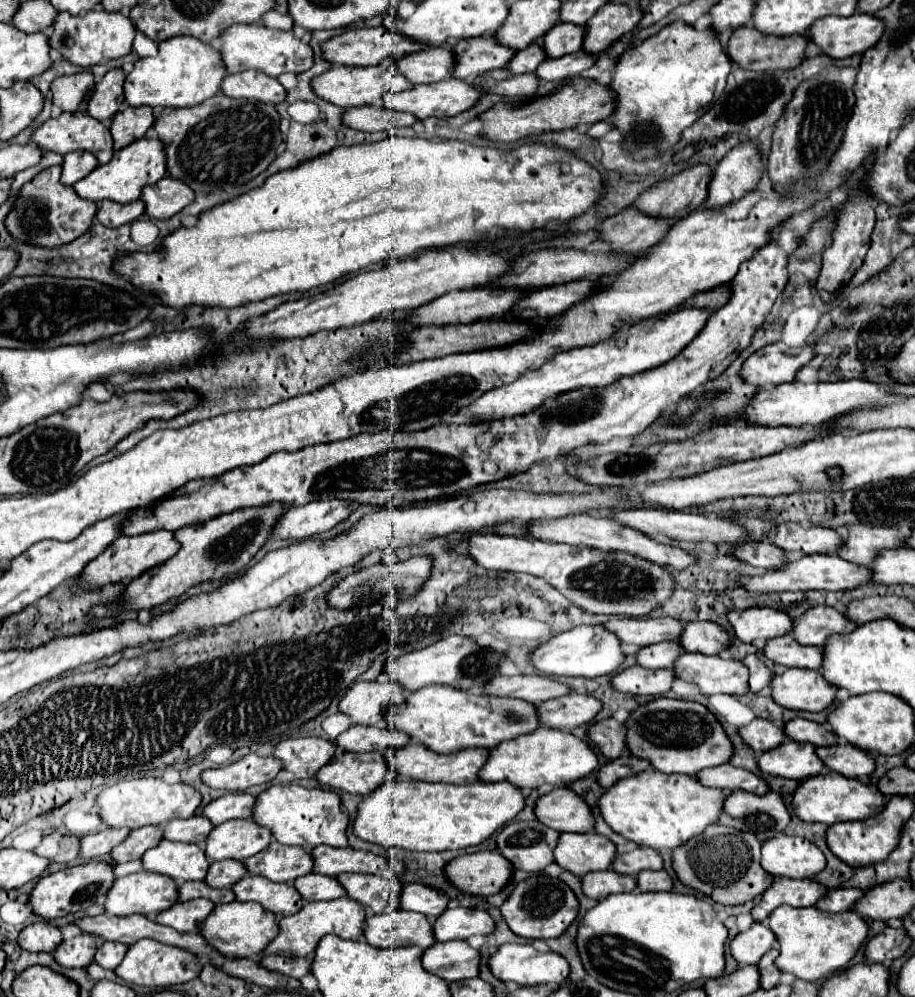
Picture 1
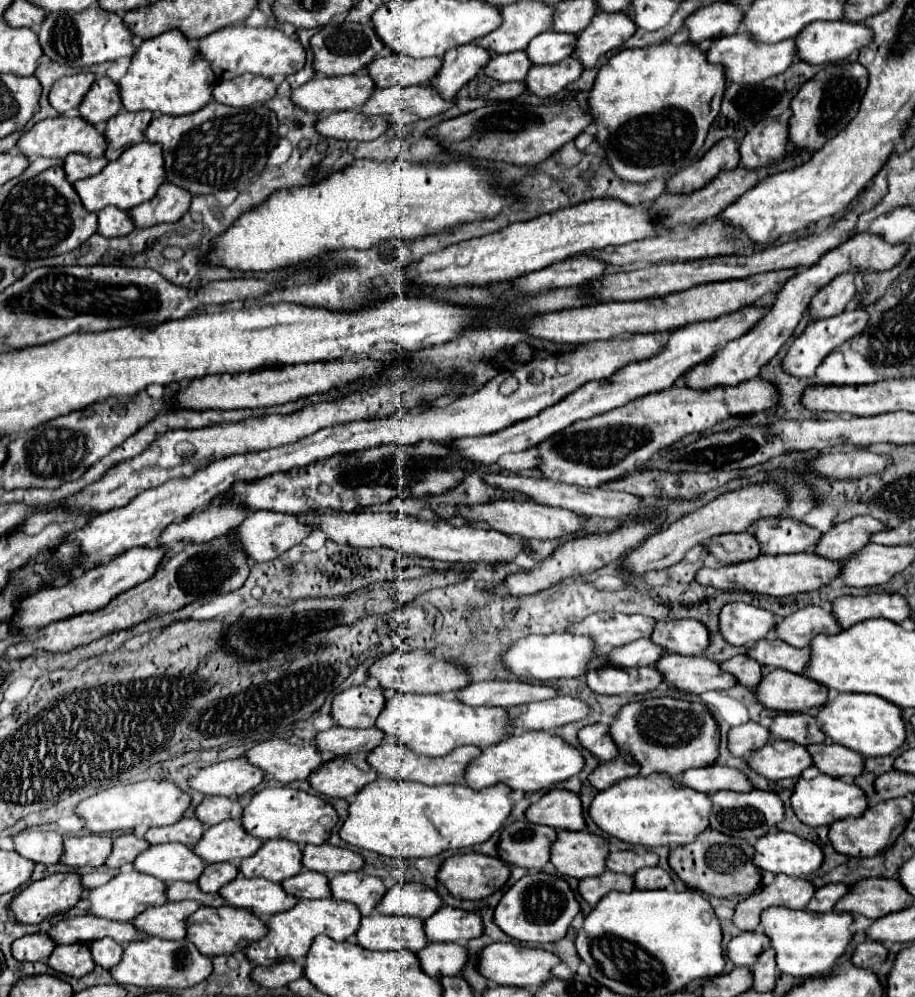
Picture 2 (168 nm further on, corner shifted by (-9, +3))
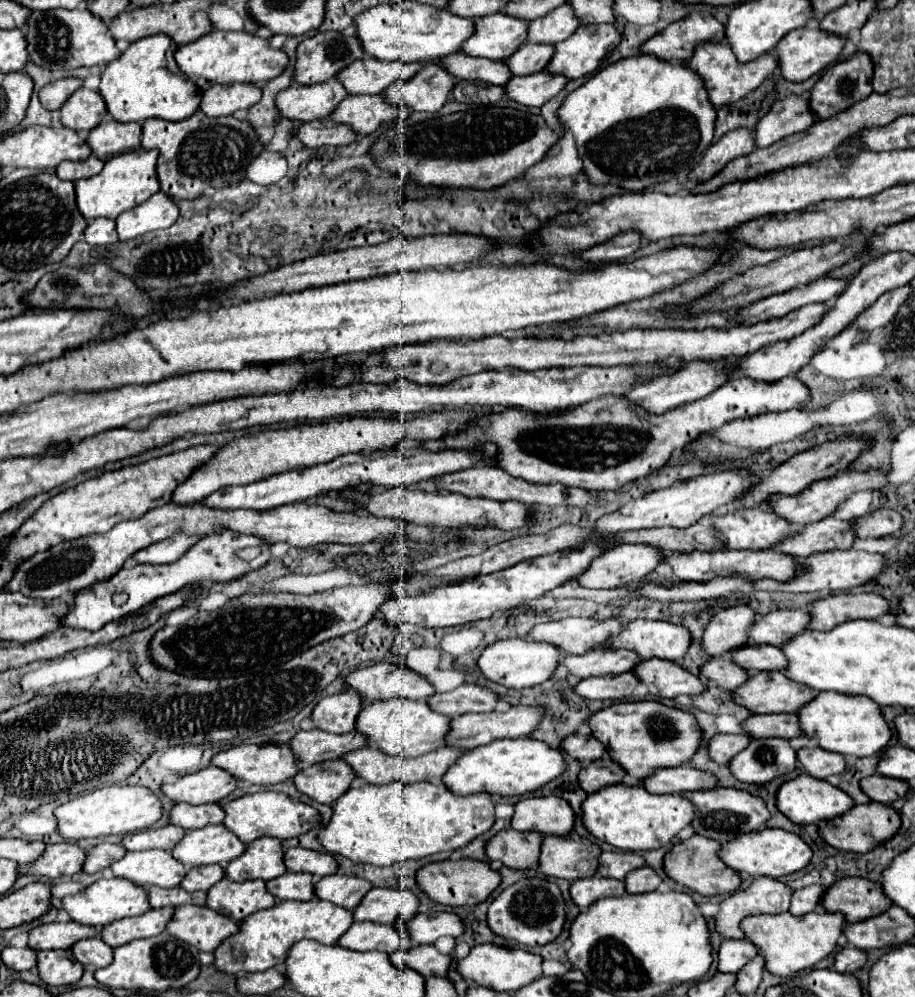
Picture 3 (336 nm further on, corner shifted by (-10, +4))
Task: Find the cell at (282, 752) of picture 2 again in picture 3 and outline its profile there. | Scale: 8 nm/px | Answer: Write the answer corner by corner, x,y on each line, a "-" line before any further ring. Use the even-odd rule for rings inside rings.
264,744
264,746
234,746
230,750
218,752
212,756
210,766
222,768
236,776
244,784
278,784
284,780
294,778
296,770
296,758
288,744

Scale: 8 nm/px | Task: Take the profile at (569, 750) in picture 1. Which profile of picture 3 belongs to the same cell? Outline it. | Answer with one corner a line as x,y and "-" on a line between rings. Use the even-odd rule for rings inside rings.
526,736
526,738
494,740
492,744
484,744
480,748
468,750
446,770
442,782
452,794
460,794
460,796
480,794
480,792
488,792
492,796
522,796
558,778
564,770
566,770
566,762
560,750
554,750
546,742
532,740

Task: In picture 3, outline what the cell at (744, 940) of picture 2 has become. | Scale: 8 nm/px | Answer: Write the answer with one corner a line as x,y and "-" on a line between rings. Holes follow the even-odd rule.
722,940
718,950
718,972
736,974
758,950
748,940

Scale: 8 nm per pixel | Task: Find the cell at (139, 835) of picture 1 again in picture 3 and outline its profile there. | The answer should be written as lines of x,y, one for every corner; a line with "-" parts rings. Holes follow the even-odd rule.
102,842
102,844
94,846
90,852
86,852
86,860
82,864
82,872
96,874
96,872
108,868
112,862
120,860
120,856
124,856
124,854
126,854
126,850
122,848
122,844

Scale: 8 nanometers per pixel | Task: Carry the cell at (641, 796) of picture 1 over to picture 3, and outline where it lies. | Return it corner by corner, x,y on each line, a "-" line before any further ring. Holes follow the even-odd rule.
614,784
588,794
582,802
582,824
598,840
628,852
656,850
668,844
696,816
694,804
680,794
650,794
642,786

